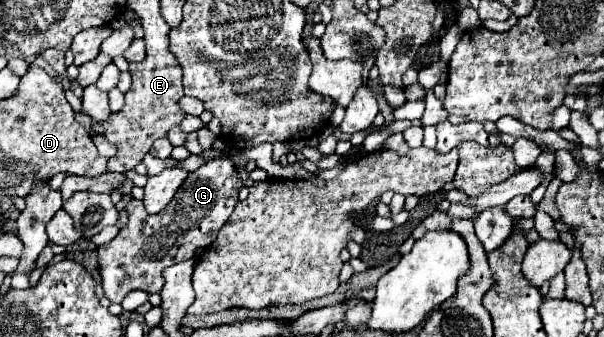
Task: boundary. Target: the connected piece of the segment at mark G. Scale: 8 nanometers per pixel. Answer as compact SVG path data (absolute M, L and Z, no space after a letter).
M224 158L206 162L198 170L190 172L170 204L154 216L146 214L140 200L128 202L128 224L120 228L118 236L108 242L108 246L98 246L98 268L106 298L120 304L132 290L158 294L164 286L162 270L166 266L194 258L198 248L206 248L210 242L214 242L218 230L232 214L242 186L244 184L234 162Z

